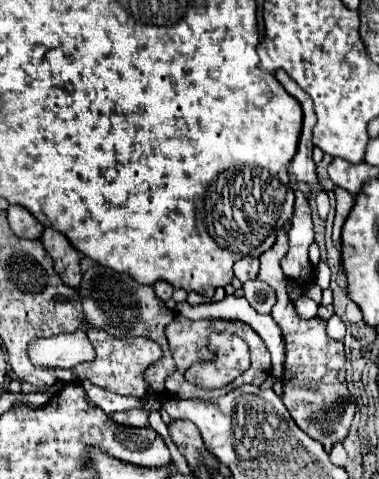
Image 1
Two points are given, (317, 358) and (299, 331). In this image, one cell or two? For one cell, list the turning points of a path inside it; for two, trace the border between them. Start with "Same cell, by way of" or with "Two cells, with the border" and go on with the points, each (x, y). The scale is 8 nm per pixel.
Same cell, by way of (312, 342)

